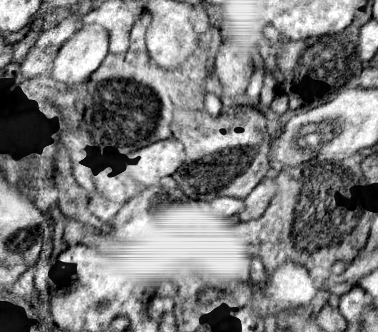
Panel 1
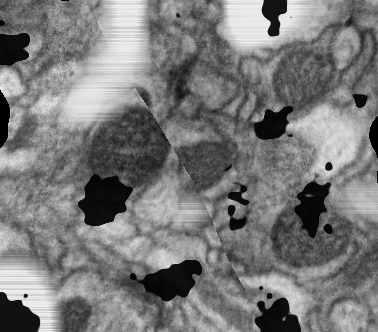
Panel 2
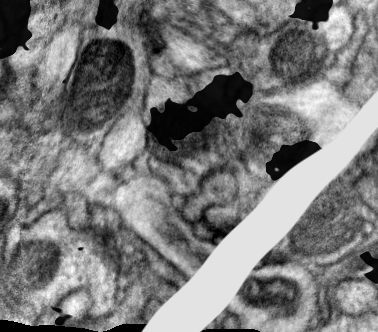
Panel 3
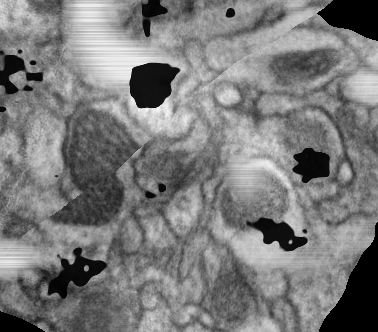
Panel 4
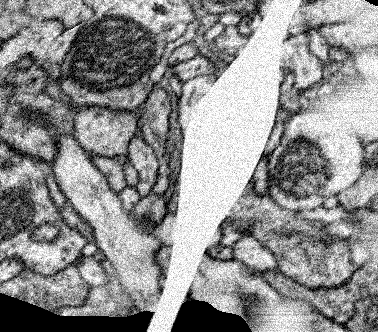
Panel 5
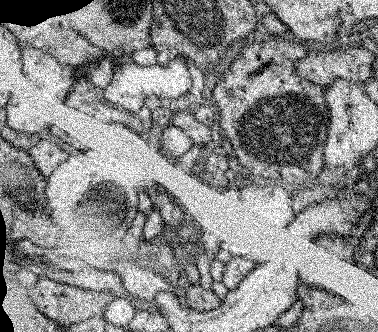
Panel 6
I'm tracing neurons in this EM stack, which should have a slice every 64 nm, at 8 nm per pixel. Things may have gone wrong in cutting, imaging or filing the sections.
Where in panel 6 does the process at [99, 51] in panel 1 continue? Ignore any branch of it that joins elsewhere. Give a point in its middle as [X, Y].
[355, 125]

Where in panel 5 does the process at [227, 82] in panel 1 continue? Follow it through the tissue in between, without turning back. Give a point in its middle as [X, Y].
[197, 67]

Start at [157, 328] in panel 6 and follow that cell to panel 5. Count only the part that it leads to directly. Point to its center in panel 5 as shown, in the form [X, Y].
[220, 252]

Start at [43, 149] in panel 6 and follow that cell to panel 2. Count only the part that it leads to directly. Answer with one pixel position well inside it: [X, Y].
[343, 96]

